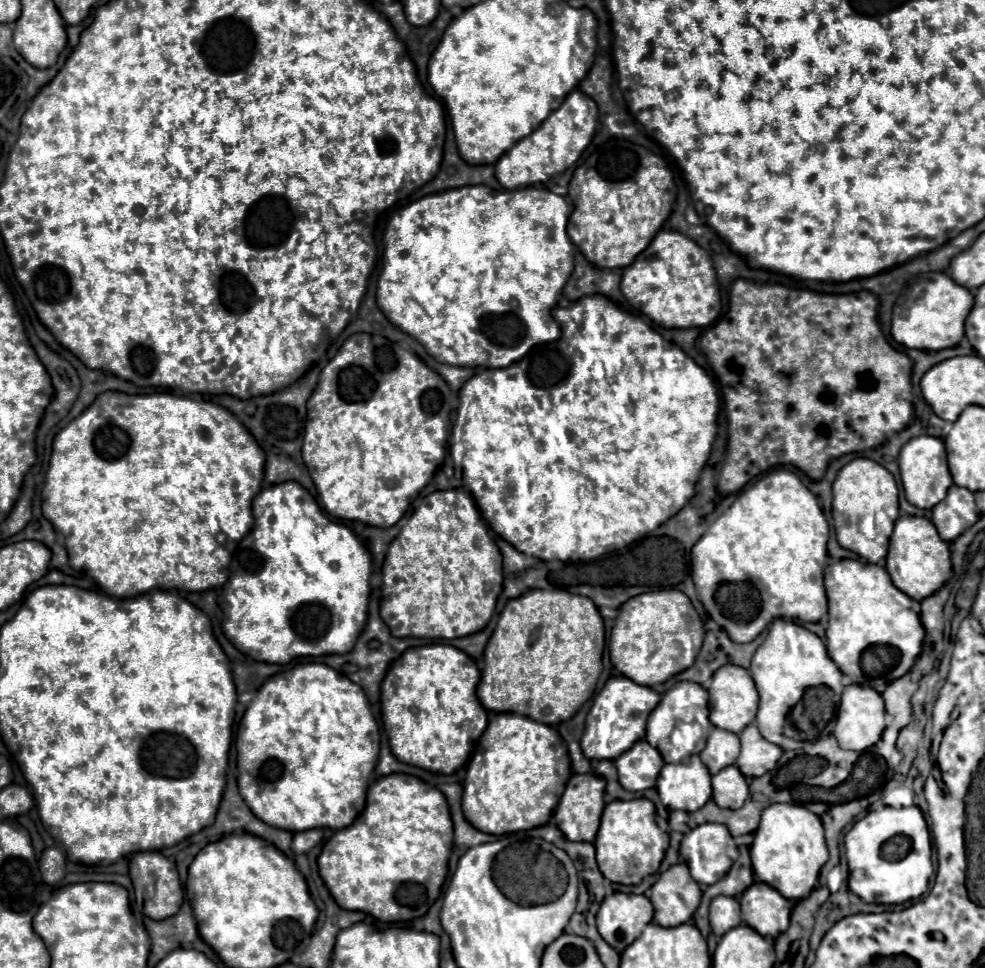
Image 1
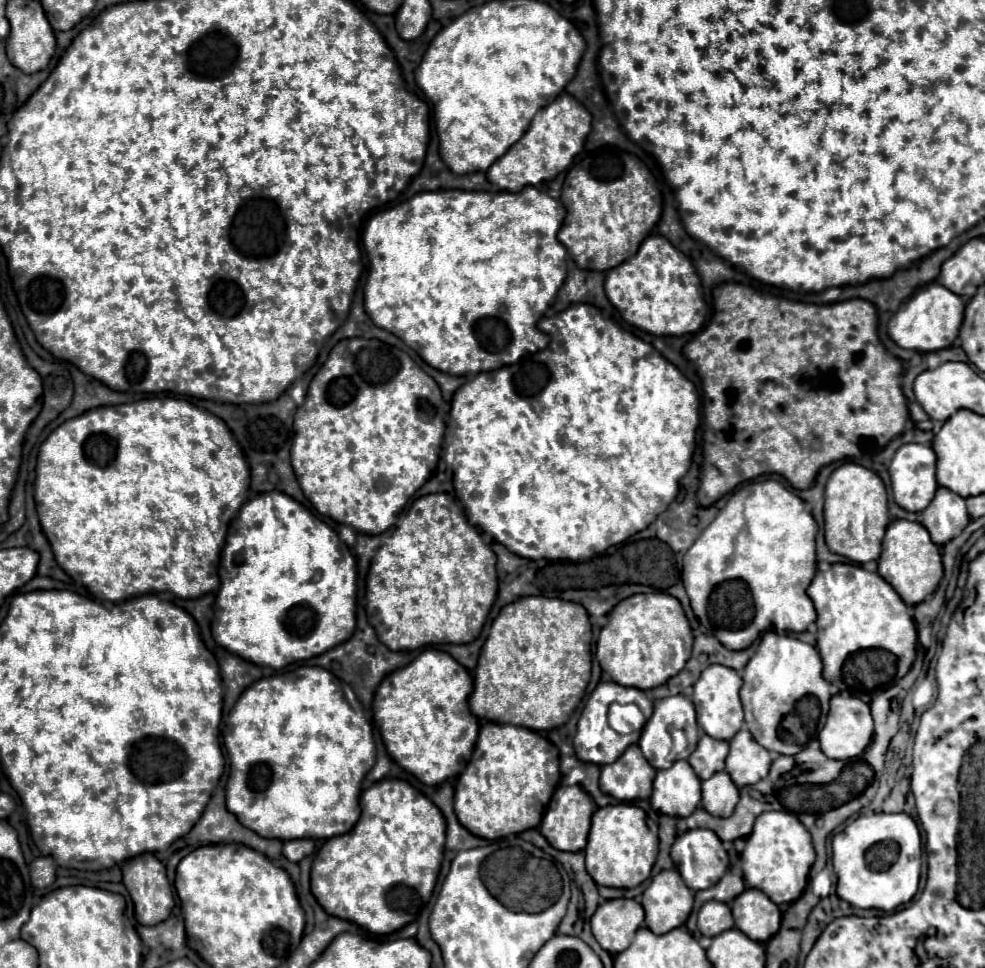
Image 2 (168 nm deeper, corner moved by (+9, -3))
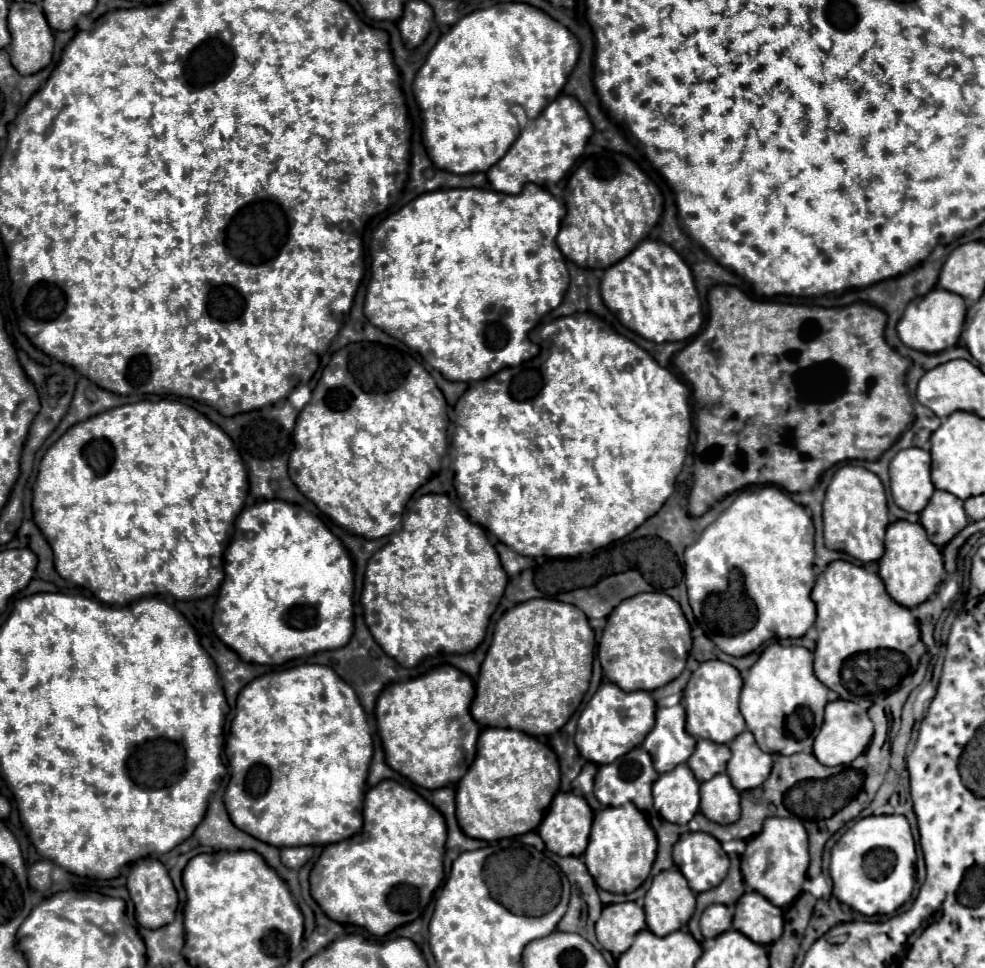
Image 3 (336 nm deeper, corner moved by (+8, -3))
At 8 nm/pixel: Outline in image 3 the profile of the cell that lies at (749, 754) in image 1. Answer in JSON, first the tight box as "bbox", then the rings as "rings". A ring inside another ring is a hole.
{"bbox":[728,730,772,790],"rings":[[[744,730],[736,736],[730,744],[732,758],[728,762],[728,776],[734,782],[736,790],[752,790],[762,786],[762,782],[770,776],[772,770],[772,756],[762,752],[754,740],[750,730]]]}

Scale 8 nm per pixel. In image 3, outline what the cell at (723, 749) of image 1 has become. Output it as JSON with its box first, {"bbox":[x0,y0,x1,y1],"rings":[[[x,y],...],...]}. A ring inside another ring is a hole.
{"bbox":[686,740,730,782],"rings":[[[698,740],[694,754],[688,758],[686,764],[690,766],[690,770],[694,772],[694,776],[696,776],[698,782],[706,782],[706,780],[710,780],[710,778],[716,776],[716,774],[726,772],[724,766],[728,764],[728,758],[730,758],[730,750],[728,750],[726,744],[714,744],[714,742],[710,742],[710,740]]]}

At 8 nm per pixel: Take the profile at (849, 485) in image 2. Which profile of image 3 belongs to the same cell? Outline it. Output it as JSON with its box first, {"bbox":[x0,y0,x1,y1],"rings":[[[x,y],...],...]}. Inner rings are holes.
{"bbox":[824,466,888,562],"rings":[[[842,466],[834,474],[824,498],[824,542],[830,550],[846,552],[860,562],[880,560],[888,526],[886,494],[880,478],[862,466]]]}

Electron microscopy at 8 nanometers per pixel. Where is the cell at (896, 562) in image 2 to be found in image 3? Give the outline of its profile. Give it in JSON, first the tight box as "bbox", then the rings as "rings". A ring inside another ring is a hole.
{"bbox":[878,520,946,608],"rings":[[[898,520],[888,526],[884,536],[884,546],[886,546],[886,552],[880,558],[878,574],[884,580],[884,586],[890,598],[904,608],[916,608],[918,604],[926,602],[934,594],[936,586],[946,578],[942,554],[928,540],[926,530],[920,524]]]}

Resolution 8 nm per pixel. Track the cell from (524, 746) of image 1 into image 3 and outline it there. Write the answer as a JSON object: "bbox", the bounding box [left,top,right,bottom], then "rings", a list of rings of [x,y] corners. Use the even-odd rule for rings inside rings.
{"bbox":[458,728,560,842],"rings":[[[484,728],[476,760],[458,782],[458,826],[466,836],[488,842],[532,832],[540,826],[558,786],[560,766],[552,748],[518,730]]]}

